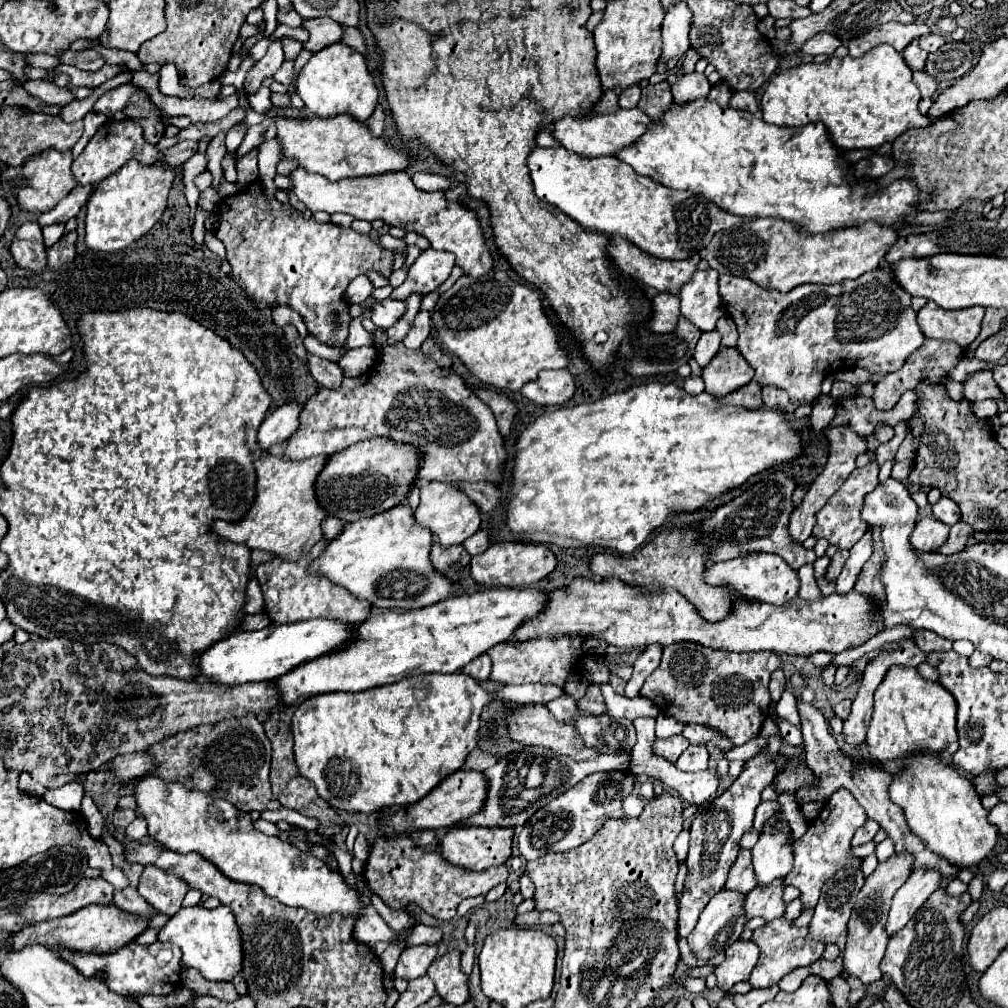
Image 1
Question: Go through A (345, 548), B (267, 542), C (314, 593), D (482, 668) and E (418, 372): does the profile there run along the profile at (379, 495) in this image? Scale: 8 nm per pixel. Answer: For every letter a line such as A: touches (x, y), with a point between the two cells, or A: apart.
A: touches (373, 515)
B: touches (315, 488)
C: apart
D: apart
E: touches (377, 436)

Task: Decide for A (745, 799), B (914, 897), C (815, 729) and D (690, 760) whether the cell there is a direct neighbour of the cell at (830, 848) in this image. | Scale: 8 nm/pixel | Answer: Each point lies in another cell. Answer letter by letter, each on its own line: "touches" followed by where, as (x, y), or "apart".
A: apart
B: apart
C: touches (853, 796)
D: apart

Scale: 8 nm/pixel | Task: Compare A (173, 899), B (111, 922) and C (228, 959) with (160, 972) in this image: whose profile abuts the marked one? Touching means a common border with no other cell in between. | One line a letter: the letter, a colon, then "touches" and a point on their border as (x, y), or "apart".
A: apart
B: touches (95, 951)
C: touches (177, 946)

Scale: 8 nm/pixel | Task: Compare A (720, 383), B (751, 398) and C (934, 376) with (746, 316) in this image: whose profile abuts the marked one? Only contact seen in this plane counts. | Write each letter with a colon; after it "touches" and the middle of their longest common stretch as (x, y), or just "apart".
A: touches (747, 361)
B: touches (758, 381)
C: touches (908, 358)

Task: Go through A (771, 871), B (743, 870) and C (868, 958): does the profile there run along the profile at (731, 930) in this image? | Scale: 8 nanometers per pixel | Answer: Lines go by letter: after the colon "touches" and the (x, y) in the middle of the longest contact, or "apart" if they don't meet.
A: apart
B: touches (735, 890)
C: apart

